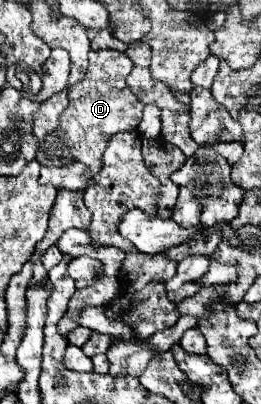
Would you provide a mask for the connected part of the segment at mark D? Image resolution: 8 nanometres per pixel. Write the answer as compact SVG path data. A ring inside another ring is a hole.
M101 50L89 52L89 68L81 82L69 88L69 106L59 116L59 128L45 138L43 152L47 156L63 156L65 144L71 156L83 162L89 168L89 176L95 176L103 166L103 152L107 142L117 132L133 132L137 130L143 114L143 104L135 100L135 94L127 88L127 74L131 72L133 62L115 50Z

